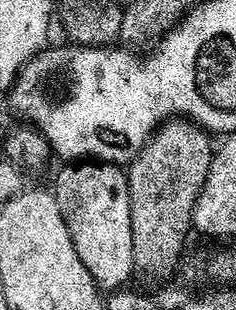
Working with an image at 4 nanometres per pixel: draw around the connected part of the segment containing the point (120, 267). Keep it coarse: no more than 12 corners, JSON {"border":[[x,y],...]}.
{"border":[[64,165],[54,198],[82,265],[112,293],[134,275],[128,176]]}

